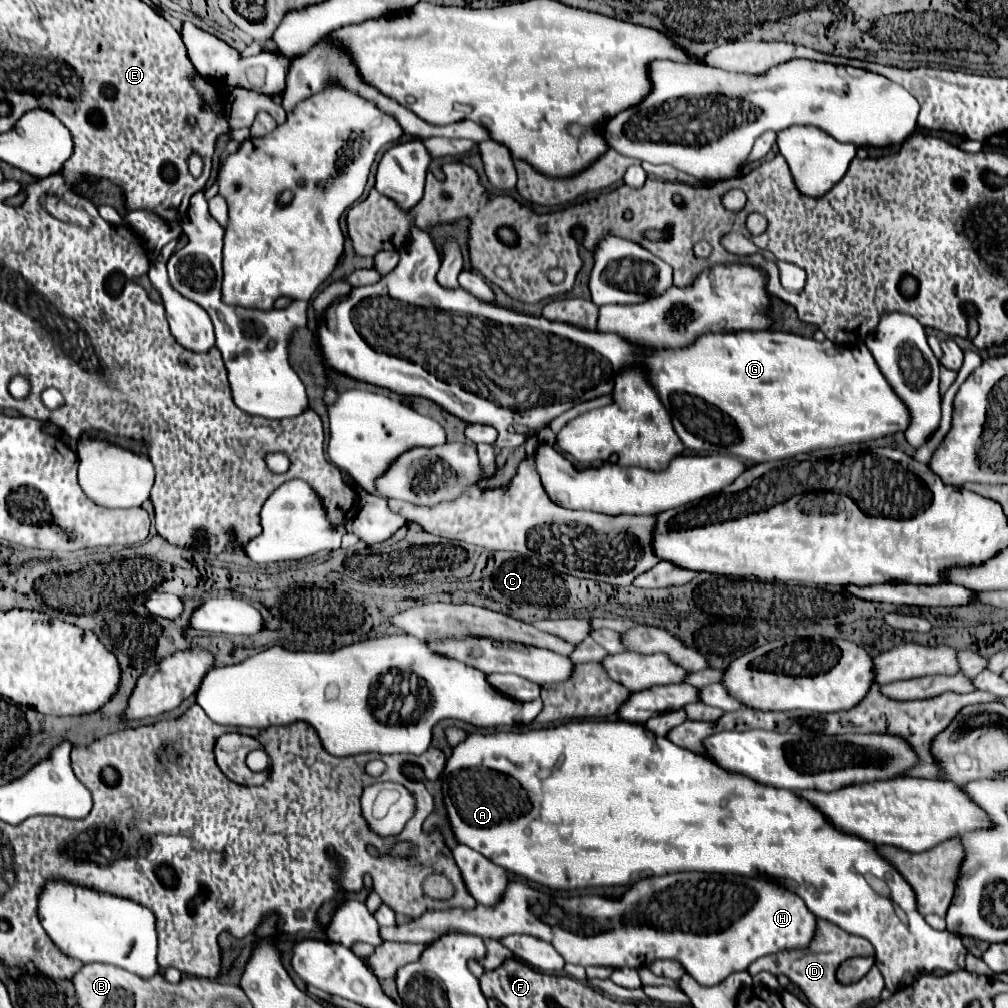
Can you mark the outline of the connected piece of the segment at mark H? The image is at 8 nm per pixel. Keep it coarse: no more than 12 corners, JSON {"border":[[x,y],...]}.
{"border":[[679,872],[619,900],[519,880],[383,940],[529,934],[579,966],[679,960],[701,986],[805,950],[817,918],[767,880]]}

